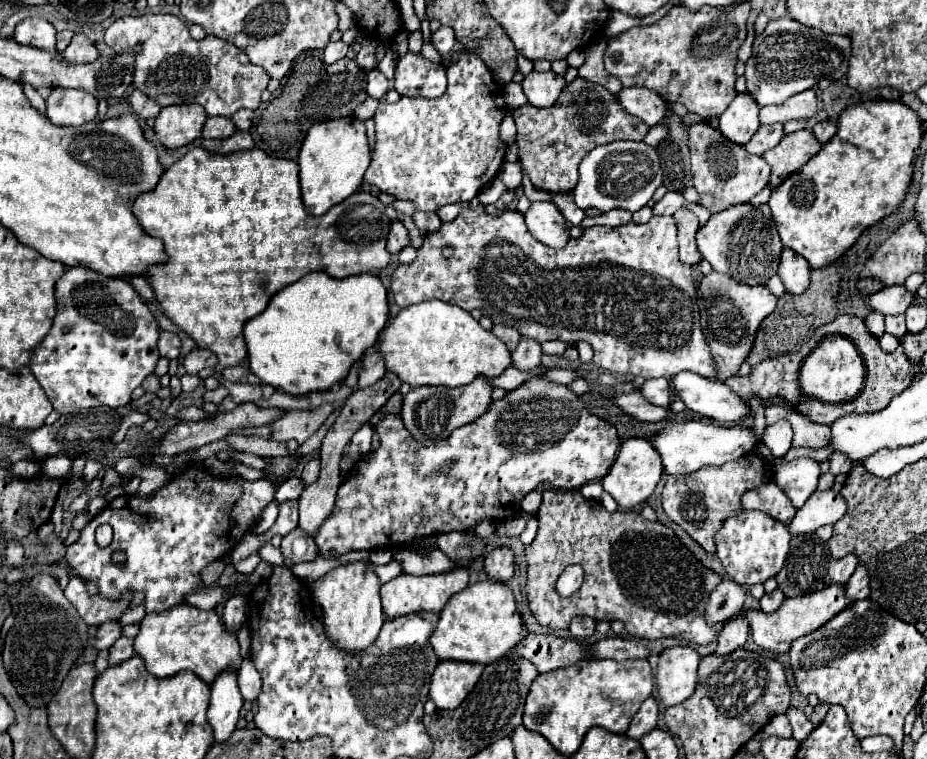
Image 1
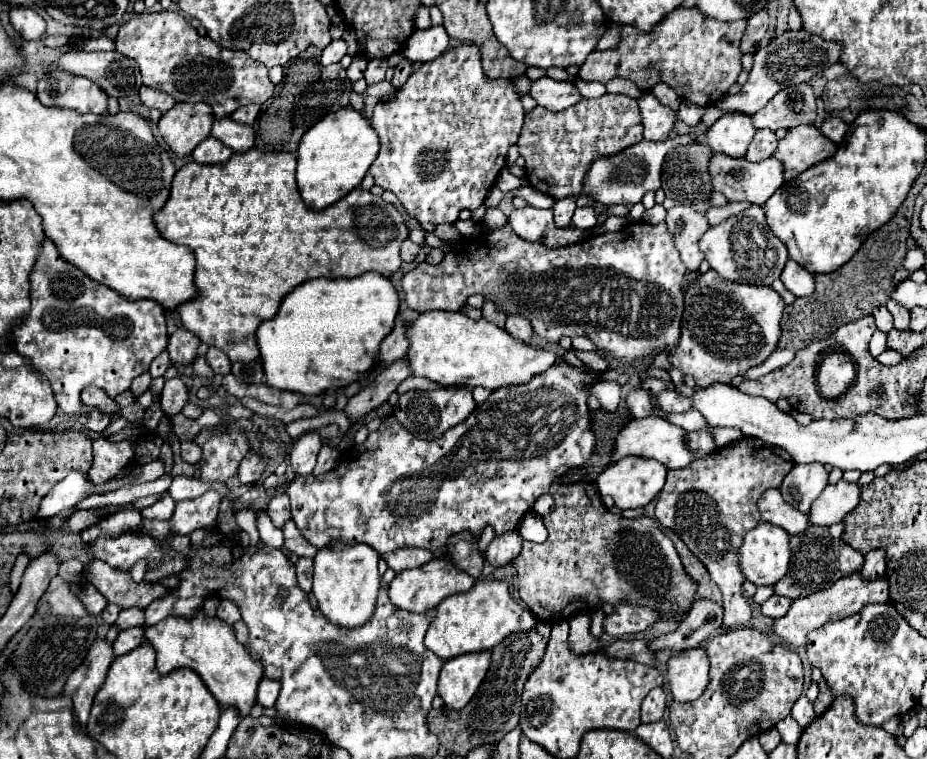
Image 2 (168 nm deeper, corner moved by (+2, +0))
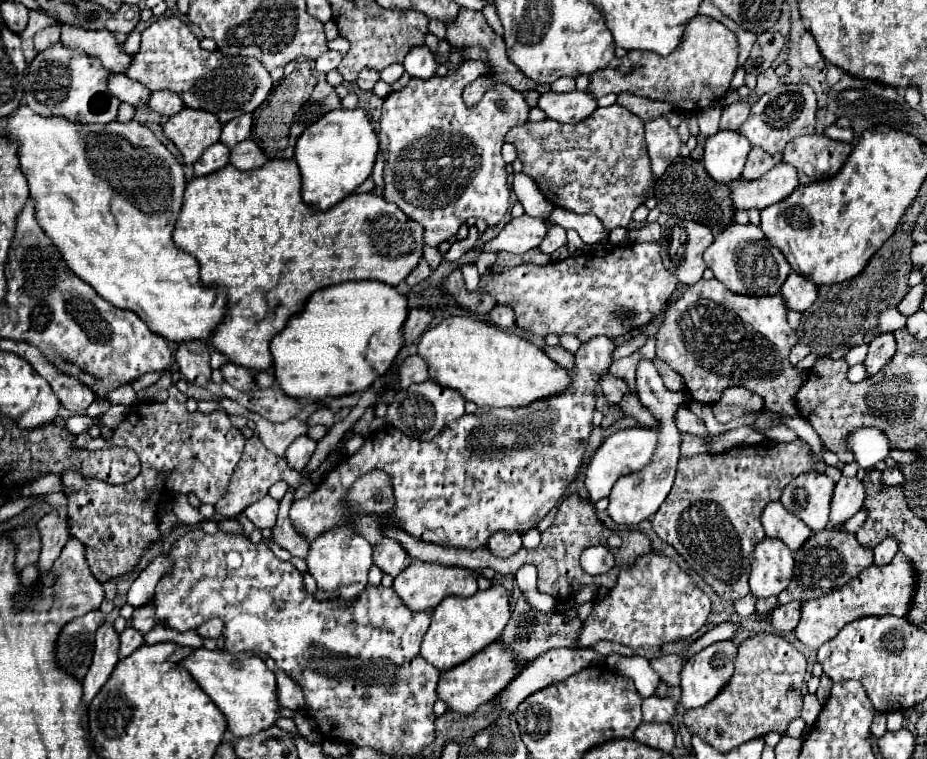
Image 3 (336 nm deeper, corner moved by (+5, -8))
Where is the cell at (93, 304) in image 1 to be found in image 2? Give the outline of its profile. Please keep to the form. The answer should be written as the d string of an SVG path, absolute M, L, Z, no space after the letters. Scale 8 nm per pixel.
M48 237L42 239L42 251L38 253L30 273L30 301L32 307L28 317L12 327L14 349L28 357L32 365L50 381L56 403L64 413L78 413L84 407L80 401L80 391L88 385L104 389L110 399L124 393L130 389L132 379L146 373L152 359L156 359L168 345L164 309L156 301L128 301L114 293L110 287L92 281L78 267L64 261Z

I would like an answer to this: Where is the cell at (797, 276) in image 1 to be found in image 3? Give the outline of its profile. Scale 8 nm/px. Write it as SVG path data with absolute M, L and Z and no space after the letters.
M791 273L781 287L781 297L785 299L785 305L789 309L803 311L815 303L817 287L811 281L807 281L803 275Z

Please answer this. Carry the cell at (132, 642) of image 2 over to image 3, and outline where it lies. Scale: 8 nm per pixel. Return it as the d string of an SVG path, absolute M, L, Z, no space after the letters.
M127 627L121 633L121 643L119 643L119 657L125 659L127 655L131 655L135 649L139 649L143 645L143 635L137 629Z

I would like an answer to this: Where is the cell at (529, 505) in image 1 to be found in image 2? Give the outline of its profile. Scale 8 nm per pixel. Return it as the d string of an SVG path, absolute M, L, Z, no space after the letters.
M542 495L536 503L534 503L534 513L538 513L540 517L544 517L544 515L548 515L548 513L552 513L554 511L554 499L552 499L552 495Z

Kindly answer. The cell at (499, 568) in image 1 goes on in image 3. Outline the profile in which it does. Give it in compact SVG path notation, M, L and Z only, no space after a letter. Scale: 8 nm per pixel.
M505 531L495 533L495 537L489 539L487 547L495 557L507 559L521 549L521 535L519 533L505 533Z

